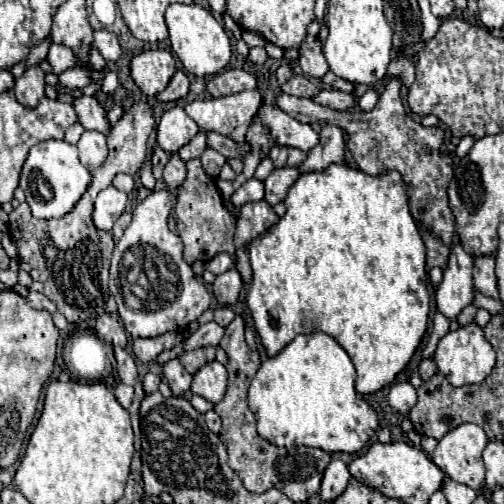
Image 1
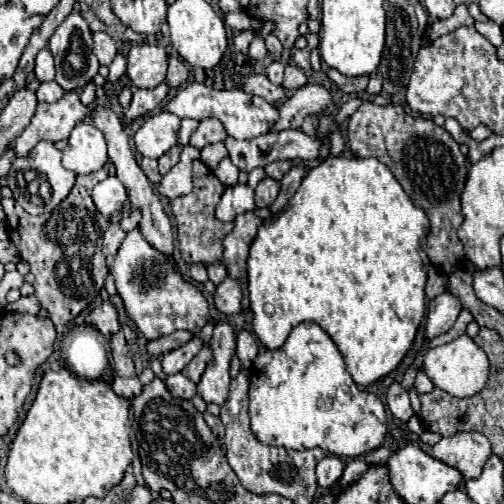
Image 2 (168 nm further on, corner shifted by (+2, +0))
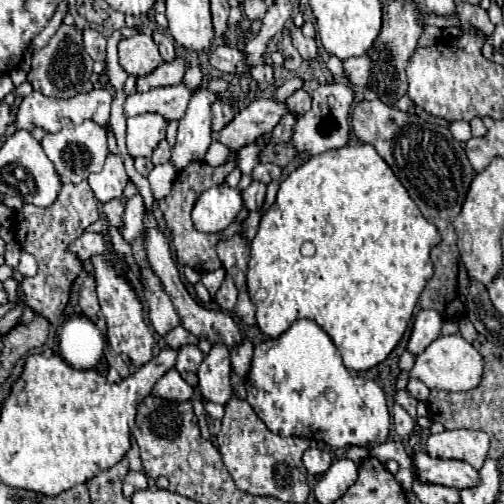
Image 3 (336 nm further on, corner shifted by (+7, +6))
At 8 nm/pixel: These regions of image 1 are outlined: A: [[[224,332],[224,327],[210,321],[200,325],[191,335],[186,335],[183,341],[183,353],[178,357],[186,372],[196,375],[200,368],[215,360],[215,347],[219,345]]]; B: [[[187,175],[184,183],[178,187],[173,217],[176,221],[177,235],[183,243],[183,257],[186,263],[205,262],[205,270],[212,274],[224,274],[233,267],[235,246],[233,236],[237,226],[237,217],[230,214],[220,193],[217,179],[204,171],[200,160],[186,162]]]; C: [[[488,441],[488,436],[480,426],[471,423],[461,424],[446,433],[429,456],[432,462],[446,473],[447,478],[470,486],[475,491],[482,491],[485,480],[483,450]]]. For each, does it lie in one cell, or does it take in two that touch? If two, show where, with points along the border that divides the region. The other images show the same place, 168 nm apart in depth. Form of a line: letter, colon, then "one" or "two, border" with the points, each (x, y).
A: two, border (214, 347), (205, 345), (183, 352)
B: two, border (231, 256), (227, 252), (221, 251), (205, 263)
C: one

